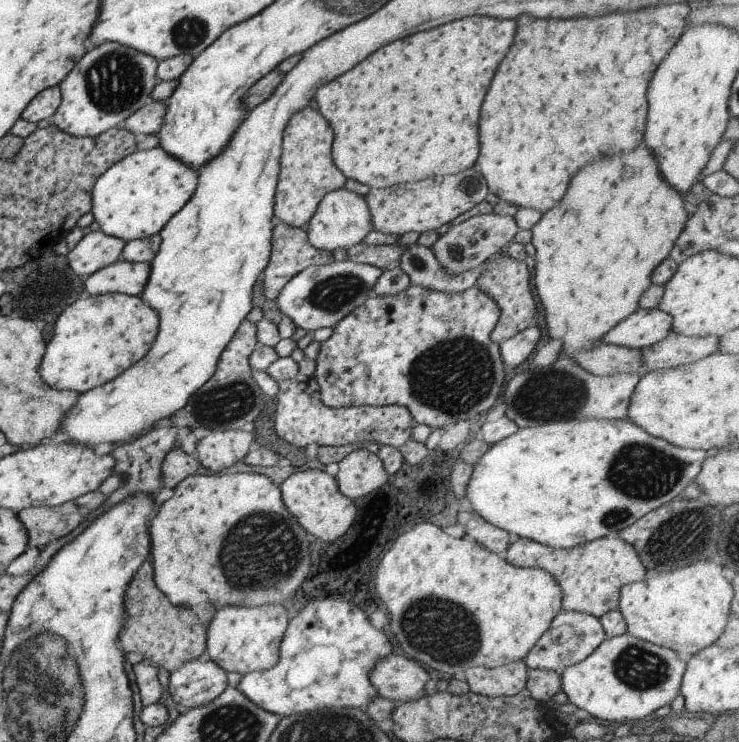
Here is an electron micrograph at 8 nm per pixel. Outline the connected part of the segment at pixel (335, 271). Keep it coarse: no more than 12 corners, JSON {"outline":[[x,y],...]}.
{"outline":[[307,266],[275,304],[295,327],[333,327],[373,294],[379,268]]}

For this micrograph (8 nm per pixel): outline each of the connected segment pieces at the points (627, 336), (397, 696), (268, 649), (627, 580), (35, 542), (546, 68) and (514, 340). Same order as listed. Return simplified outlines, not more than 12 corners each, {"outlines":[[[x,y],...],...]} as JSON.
{"outlines":[[[638,309],[601,343],[647,349],[671,333],[669,314]],[[391,654],[370,671],[382,699],[425,696],[429,676],[416,661]],[[283,605],[215,607],[204,657],[226,672],[273,668]],[[609,534],[567,549],[520,537],[503,558],[552,575],[562,610],[597,619],[649,573]],[[77,504],[16,514],[28,547],[46,547],[81,524]],[[691,7],[521,16],[479,116],[488,192],[549,210],[633,150]],[[537,325],[498,345],[511,371],[525,363],[540,336]]]}

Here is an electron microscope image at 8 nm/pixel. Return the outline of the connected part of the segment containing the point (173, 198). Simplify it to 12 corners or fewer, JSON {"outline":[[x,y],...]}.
{"outline":[[157,147],[91,186],[99,231],[158,234],[185,206],[195,170]]}

